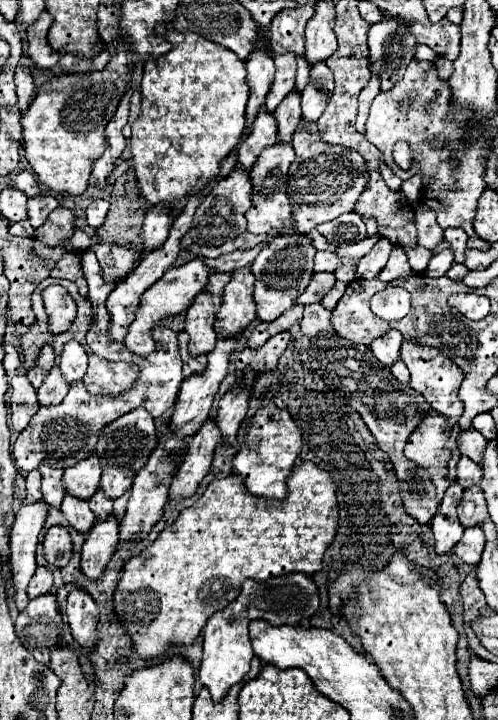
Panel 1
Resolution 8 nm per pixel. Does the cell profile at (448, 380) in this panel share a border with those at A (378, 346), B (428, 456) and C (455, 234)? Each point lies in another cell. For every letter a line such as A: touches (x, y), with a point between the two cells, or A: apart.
A: touches (400, 348)
B: touches (446, 419)
C: apart

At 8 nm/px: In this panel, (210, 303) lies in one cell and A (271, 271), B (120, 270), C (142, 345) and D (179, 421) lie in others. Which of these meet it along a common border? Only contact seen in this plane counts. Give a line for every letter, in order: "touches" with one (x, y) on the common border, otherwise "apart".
A: apart
B: apart
C: touches (192, 302)
D: touches (214, 346)

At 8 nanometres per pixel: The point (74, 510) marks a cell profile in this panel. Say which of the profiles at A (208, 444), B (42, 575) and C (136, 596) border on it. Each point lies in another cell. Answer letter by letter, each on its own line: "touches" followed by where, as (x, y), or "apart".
A: apart
B: apart
C: apart

